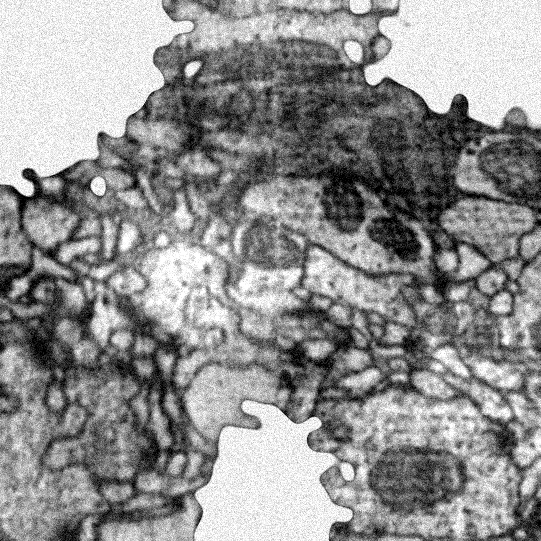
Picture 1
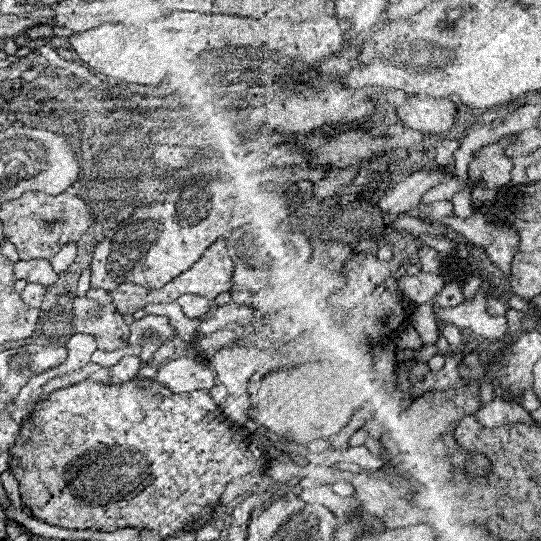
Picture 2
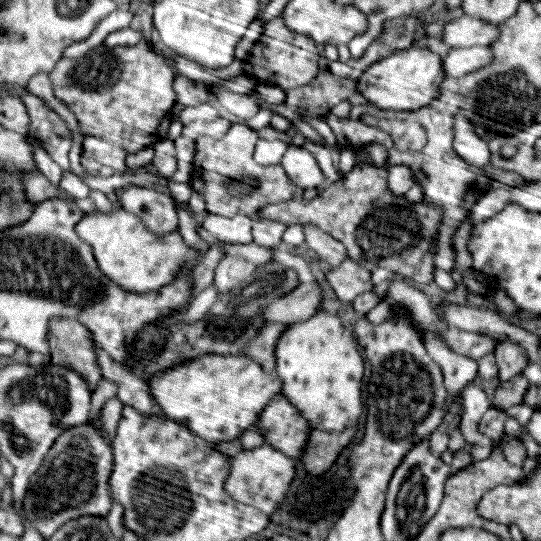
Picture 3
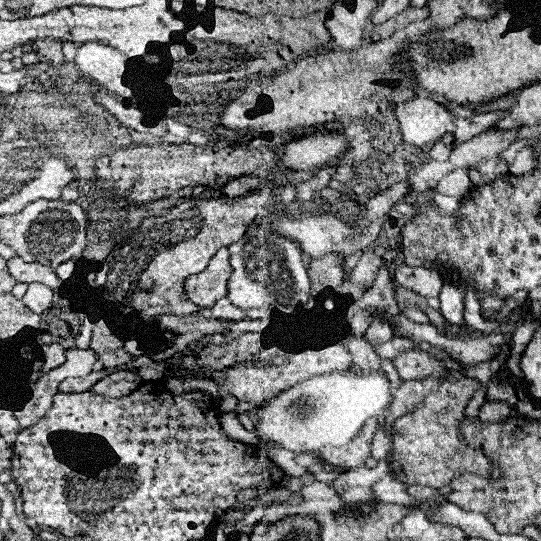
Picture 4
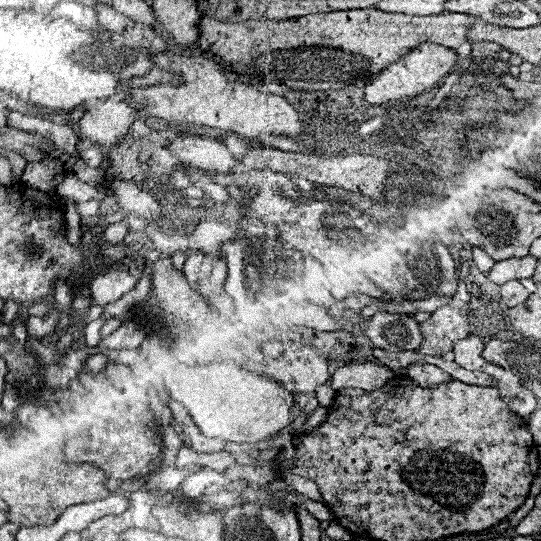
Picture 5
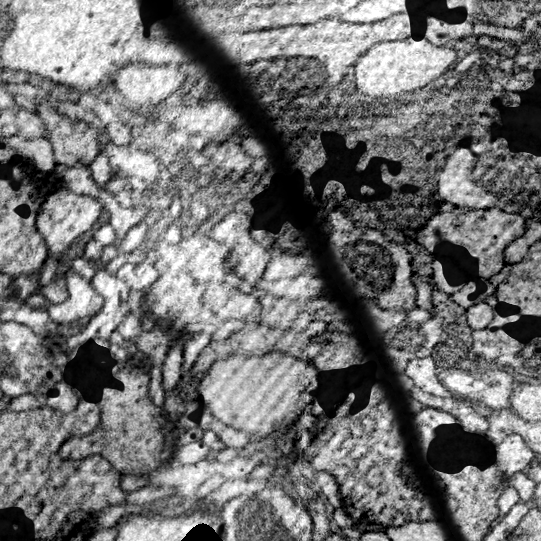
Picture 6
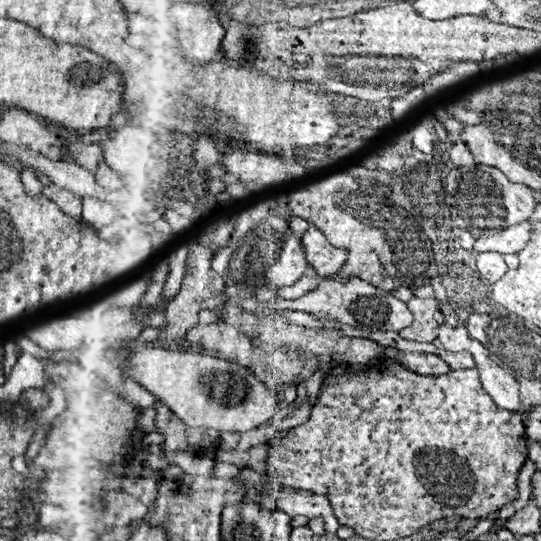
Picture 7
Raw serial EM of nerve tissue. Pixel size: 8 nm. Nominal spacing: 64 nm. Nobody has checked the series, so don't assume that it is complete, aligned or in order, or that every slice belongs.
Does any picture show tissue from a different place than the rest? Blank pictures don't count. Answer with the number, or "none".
3

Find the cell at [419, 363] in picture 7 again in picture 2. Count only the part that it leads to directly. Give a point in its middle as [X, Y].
[125, 370]

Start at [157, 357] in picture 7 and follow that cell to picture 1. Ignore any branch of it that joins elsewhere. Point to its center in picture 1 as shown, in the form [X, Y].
[233, 407]

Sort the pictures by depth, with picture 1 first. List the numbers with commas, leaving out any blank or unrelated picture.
1, 6, 2, 5, 4, 7

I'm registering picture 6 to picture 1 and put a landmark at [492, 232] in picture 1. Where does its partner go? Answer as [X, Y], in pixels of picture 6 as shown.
[475, 242]

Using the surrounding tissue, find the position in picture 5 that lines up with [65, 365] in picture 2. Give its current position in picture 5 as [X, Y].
[481, 365]

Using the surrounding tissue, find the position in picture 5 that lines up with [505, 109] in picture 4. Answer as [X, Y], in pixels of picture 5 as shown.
[25, 116]

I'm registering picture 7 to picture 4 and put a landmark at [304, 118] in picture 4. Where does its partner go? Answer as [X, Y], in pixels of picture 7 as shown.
[249, 130]

